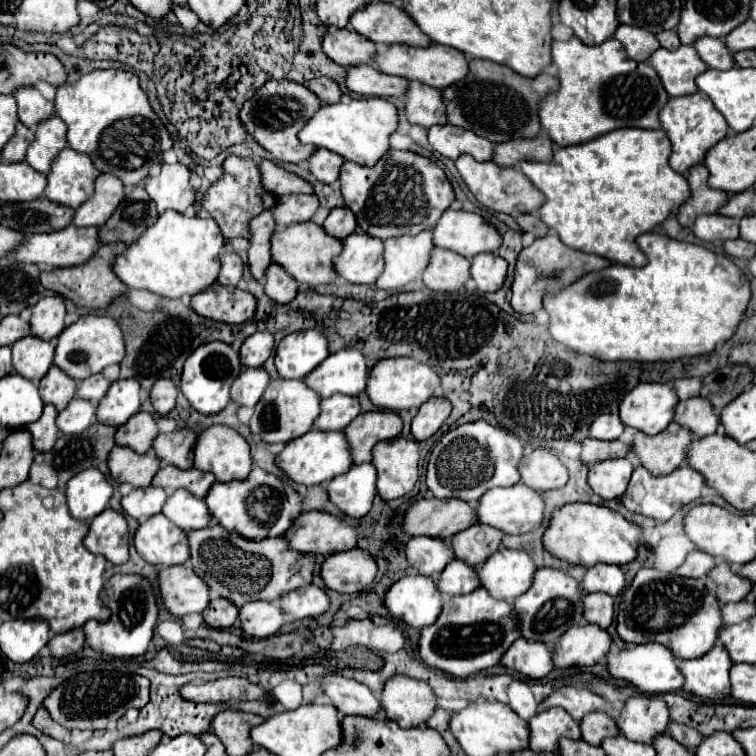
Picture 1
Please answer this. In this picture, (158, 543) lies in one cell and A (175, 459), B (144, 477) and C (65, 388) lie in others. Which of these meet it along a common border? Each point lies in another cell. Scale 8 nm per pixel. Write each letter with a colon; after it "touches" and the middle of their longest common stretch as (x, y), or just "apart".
A: apart
B: apart
C: apart

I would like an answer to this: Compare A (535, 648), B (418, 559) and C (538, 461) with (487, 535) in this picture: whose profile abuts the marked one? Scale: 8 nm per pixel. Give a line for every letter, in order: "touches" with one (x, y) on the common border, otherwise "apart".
A: apart
B: touches (451, 548)
C: apart

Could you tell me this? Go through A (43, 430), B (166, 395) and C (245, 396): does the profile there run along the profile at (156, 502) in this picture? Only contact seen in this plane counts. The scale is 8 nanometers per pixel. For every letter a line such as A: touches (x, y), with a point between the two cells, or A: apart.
A: apart
B: apart
C: apart

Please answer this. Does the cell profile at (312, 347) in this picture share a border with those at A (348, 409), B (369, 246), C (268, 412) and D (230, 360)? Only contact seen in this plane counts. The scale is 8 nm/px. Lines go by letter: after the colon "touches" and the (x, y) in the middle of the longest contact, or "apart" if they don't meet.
A: apart
B: apart
C: touches (291, 379)
D: apart

